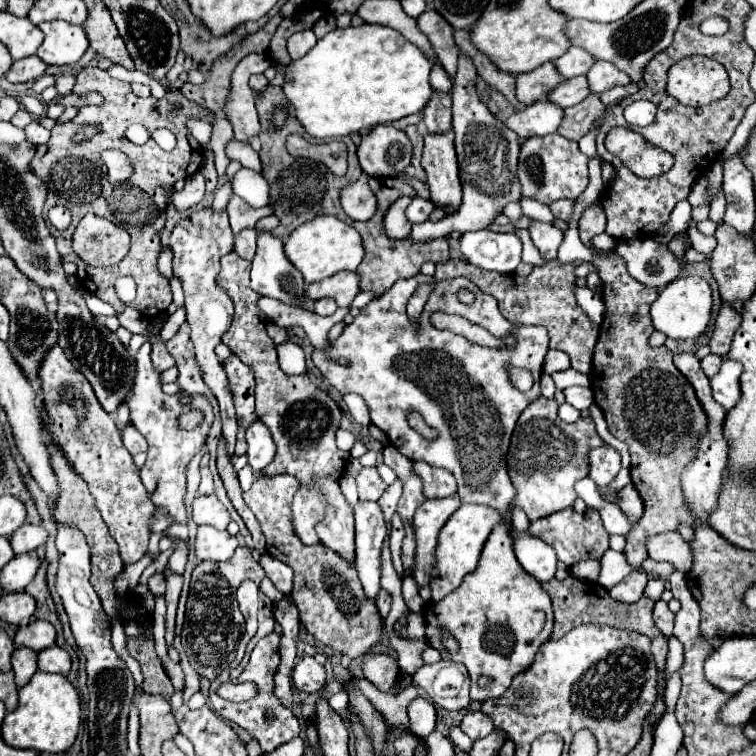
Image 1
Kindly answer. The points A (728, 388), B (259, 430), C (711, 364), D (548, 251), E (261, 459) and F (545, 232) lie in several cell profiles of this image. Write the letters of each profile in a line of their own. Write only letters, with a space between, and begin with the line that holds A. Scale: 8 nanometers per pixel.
A
B E
C
D F

